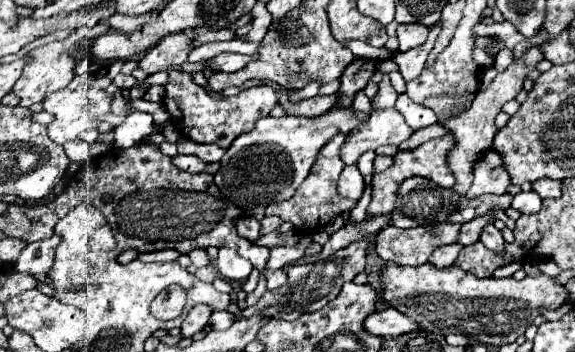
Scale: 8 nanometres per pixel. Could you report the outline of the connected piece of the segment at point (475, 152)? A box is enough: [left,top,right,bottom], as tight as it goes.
[443,46,543,208]

